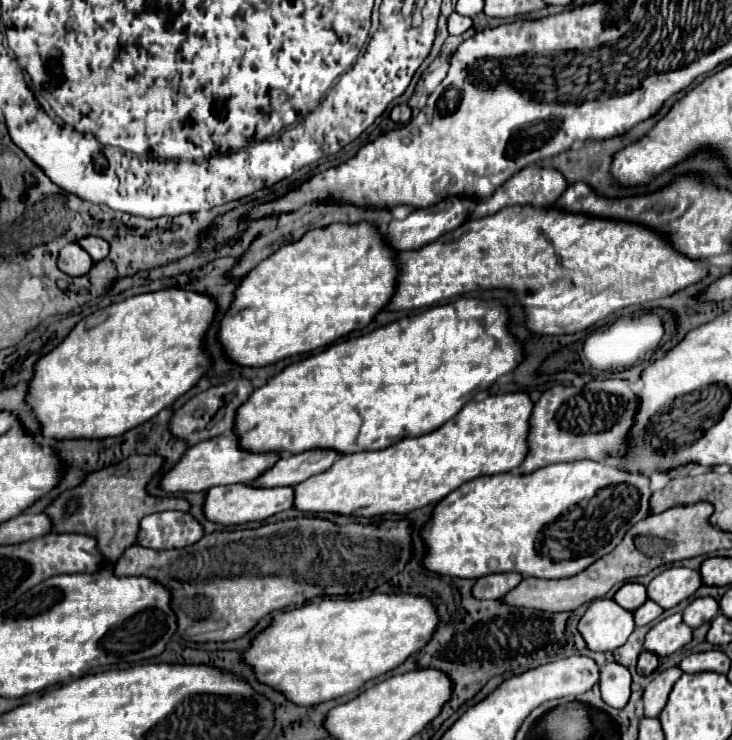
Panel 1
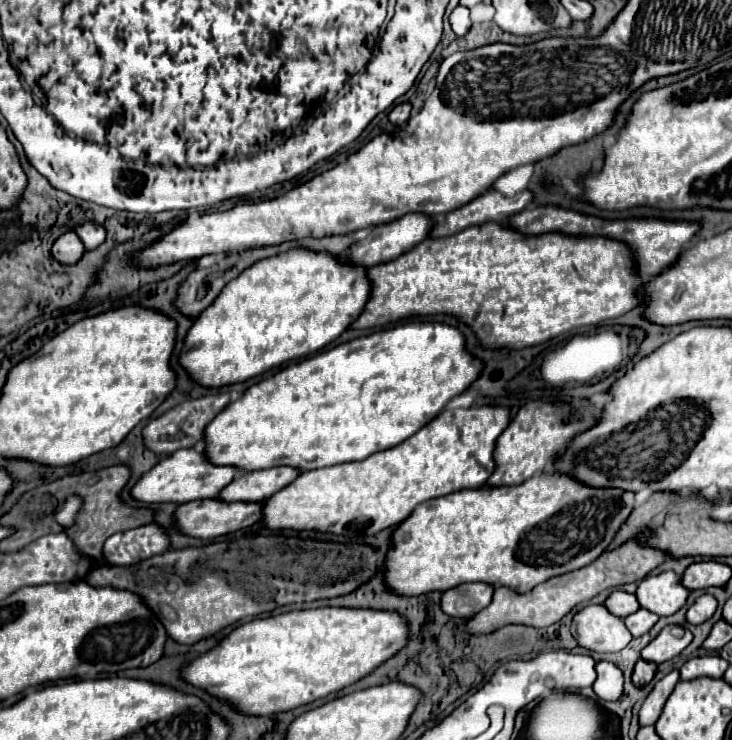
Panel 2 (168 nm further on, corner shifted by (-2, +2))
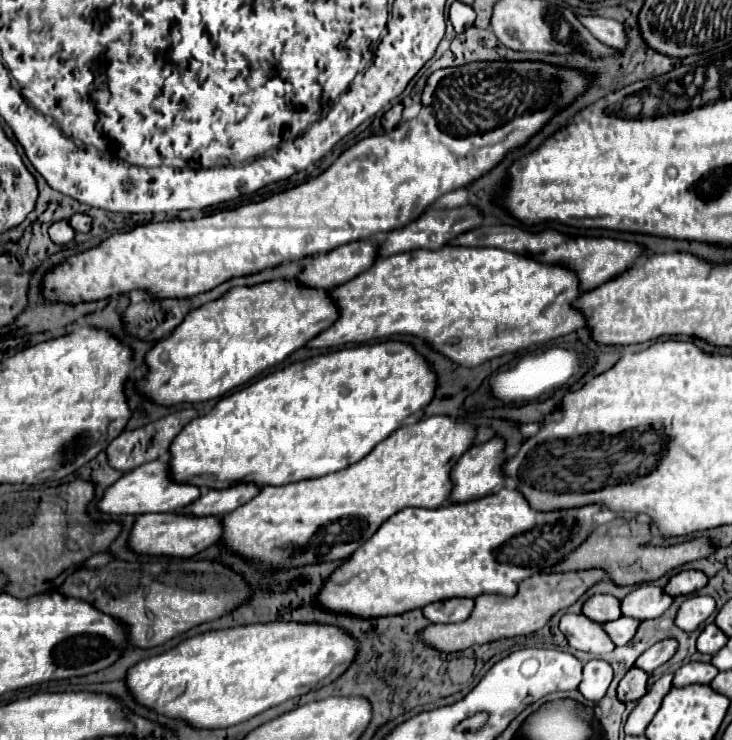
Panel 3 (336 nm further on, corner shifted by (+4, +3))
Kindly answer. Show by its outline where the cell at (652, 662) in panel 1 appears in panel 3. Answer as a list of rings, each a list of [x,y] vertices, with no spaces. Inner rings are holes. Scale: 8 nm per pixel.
[[[632,668],[626,672],[626,676],[618,684],[618,698],[622,702],[636,702],[646,694],[646,680],[648,674],[640,668]]]

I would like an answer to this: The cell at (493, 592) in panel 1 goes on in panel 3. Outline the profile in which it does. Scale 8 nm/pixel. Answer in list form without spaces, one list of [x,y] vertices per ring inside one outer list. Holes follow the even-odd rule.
[[[452,598],[436,604],[428,604],[422,612],[424,618],[432,624],[452,624],[452,622],[464,622],[474,608],[472,598]]]

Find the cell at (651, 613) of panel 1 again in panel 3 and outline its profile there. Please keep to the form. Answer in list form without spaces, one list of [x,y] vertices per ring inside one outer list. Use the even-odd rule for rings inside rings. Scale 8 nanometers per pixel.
[[[620,616],[618,620],[606,622],[604,630],[608,632],[608,636],[614,642],[614,646],[624,646],[624,644],[628,644],[634,638],[634,634],[638,630],[638,624],[640,624],[640,620]]]

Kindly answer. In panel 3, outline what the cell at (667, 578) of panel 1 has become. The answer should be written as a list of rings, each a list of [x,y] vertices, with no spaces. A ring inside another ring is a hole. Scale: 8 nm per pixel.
[[[640,584],[622,600],[622,616],[650,620],[662,616],[672,604],[672,598],[658,586]]]

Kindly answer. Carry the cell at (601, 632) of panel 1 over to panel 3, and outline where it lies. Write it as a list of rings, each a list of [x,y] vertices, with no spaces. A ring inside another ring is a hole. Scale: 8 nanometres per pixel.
[[[564,614],[560,618],[560,632],[566,636],[568,646],[582,652],[600,656],[614,650],[614,644],[604,632],[602,624],[592,622],[584,614]]]

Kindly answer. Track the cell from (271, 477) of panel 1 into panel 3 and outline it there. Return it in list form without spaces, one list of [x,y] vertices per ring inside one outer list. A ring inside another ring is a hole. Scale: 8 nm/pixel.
[[[236,484],[226,490],[204,490],[198,500],[192,502],[192,506],[184,506],[184,510],[178,510],[186,516],[224,516],[238,506],[252,500],[260,488],[256,484]]]

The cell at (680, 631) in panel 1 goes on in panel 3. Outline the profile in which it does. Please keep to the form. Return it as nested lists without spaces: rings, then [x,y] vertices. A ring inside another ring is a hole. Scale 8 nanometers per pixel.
[[[662,640],[662,642],[656,642],[654,648],[648,648],[638,660],[636,660],[636,668],[644,670],[646,674],[650,674],[652,670],[656,670],[658,666],[662,666],[664,662],[668,662],[674,652],[676,652],[676,640]]]

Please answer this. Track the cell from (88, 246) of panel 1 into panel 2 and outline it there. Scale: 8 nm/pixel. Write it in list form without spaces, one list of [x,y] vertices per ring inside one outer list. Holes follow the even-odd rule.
[[[92,221],[80,225],[80,227],[76,229],[76,233],[78,233],[78,237],[82,239],[86,251],[96,249],[96,247],[102,245],[104,239],[106,239],[106,231],[104,231],[104,227],[98,225],[98,223],[92,223]]]

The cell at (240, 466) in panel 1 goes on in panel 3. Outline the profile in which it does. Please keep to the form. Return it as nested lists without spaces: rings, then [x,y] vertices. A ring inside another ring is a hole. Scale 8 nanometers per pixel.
[[[154,460],[148,464],[142,464],[140,468],[134,468],[132,472],[126,472],[120,476],[98,500],[96,508],[104,514],[146,514],[146,512],[178,512],[180,508],[192,504],[200,496],[200,490],[190,484],[176,484],[168,476],[168,464]]]

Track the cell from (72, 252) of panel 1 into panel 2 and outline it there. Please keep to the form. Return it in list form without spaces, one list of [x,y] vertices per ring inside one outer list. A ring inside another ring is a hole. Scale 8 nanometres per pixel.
[[[74,231],[64,233],[52,247],[52,257],[62,265],[76,265],[84,255],[84,245]]]

